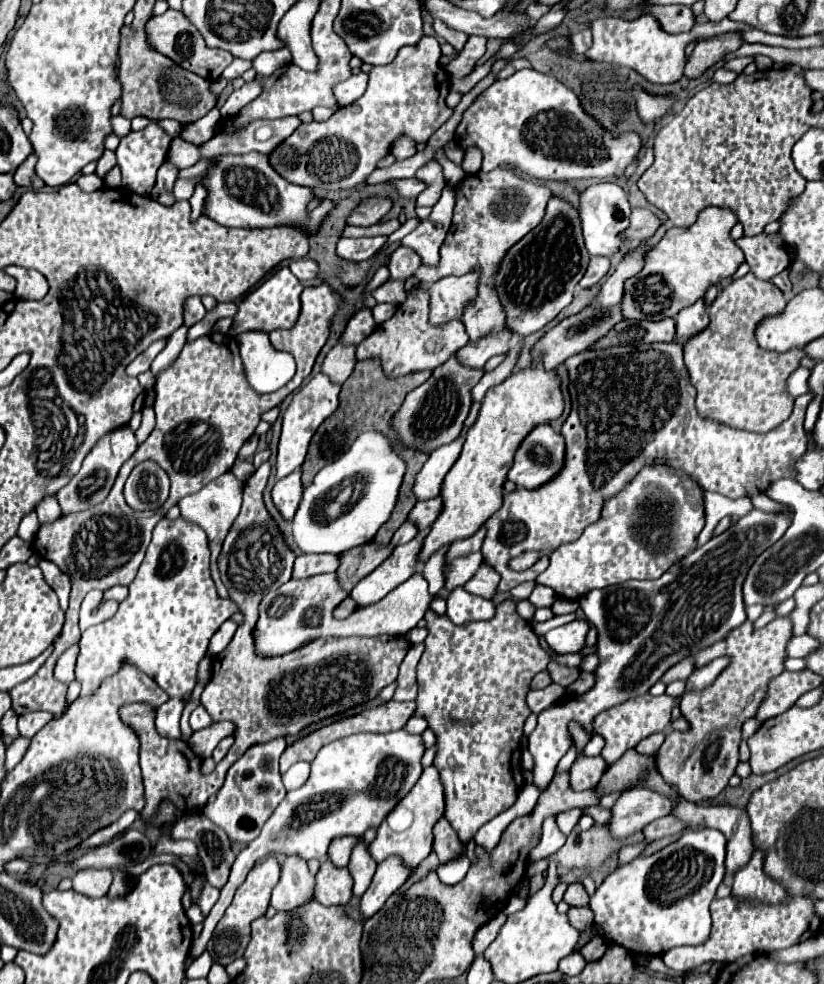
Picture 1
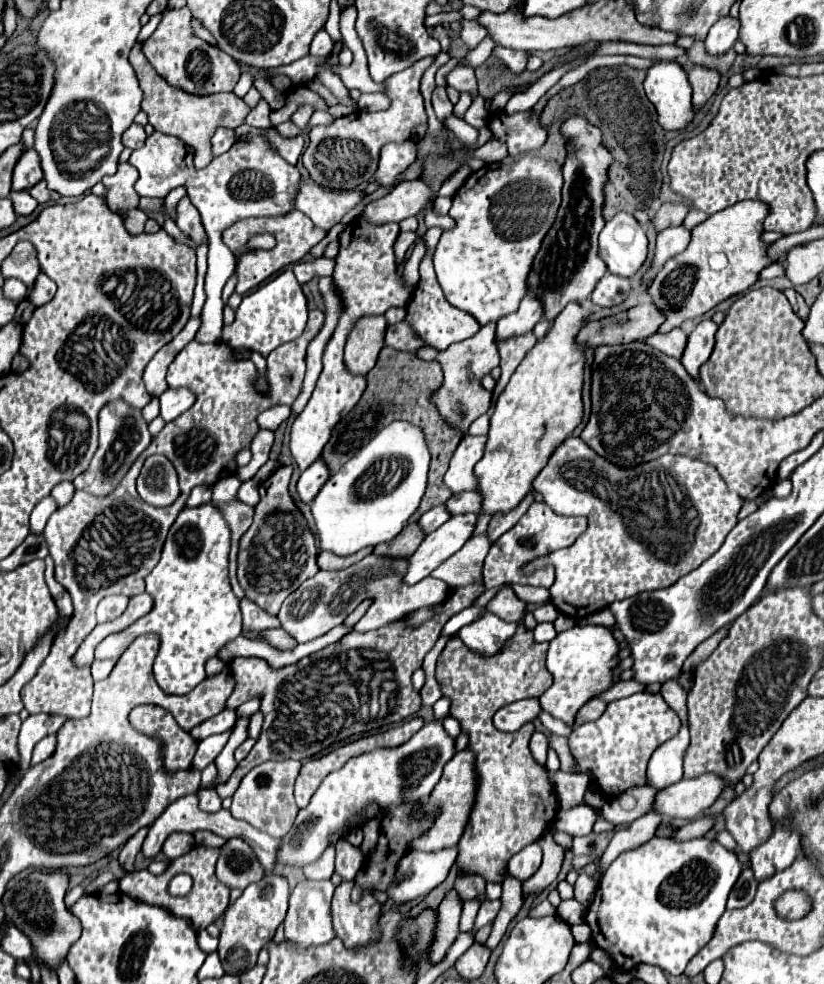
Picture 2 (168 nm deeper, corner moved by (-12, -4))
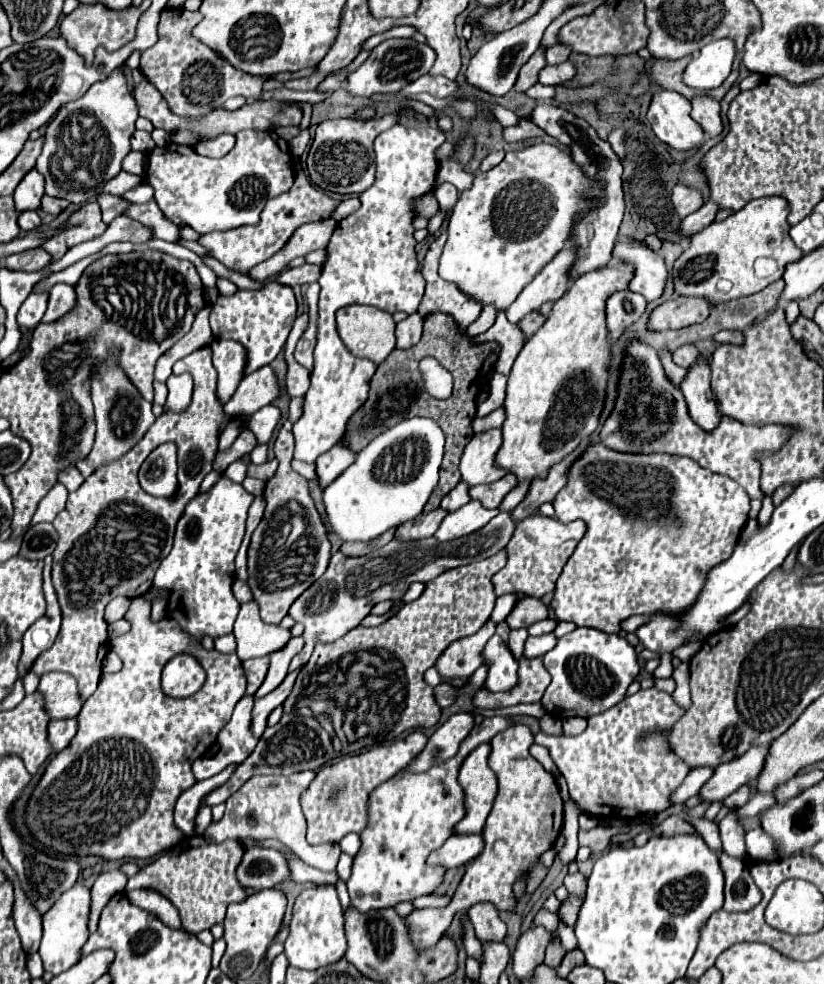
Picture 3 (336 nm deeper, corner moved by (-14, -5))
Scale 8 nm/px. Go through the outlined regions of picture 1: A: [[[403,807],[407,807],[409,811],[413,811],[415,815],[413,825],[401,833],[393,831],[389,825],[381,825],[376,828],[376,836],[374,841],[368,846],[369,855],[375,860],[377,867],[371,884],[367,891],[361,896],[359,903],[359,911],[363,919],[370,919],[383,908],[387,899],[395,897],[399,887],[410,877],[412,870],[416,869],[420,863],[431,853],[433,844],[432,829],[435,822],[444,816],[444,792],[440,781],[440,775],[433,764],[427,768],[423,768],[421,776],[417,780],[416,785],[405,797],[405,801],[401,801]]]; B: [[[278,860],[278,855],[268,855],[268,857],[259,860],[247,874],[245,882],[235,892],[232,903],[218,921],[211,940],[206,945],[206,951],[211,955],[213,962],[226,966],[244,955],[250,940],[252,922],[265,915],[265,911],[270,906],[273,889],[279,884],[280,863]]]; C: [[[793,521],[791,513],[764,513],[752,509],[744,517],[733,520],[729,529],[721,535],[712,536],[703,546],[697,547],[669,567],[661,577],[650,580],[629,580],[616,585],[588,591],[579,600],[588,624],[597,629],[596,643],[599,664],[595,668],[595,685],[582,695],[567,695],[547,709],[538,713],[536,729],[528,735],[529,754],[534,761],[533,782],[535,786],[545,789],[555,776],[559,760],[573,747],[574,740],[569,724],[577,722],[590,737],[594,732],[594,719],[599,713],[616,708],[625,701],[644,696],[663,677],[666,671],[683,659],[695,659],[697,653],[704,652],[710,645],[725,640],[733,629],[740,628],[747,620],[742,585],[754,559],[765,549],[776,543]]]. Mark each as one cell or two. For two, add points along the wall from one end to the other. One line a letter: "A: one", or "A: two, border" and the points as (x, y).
A: two, border (377, 864), (384, 858), (395, 855), (412, 869)
B: one
C: one

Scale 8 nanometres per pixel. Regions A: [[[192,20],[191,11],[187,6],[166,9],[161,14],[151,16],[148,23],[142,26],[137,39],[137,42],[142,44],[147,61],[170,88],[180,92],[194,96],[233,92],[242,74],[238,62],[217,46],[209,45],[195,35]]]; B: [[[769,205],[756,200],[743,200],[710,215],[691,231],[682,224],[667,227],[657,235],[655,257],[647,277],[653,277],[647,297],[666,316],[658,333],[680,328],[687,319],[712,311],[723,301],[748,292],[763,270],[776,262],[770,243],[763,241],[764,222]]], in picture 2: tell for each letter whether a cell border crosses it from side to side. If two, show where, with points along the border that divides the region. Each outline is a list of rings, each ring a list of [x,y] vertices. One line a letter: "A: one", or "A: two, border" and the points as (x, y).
A: two, border (160, 14), (160, 20), (156, 27), (141, 43)
B: two, border (692, 231), (690, 240), (682, 251), (671, 256), (653, 277)

